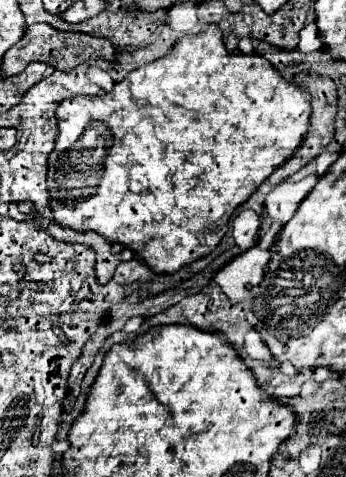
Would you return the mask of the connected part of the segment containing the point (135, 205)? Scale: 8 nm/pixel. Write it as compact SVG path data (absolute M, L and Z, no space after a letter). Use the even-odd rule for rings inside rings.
M209 24L209 28L207 28L205 32L189 34L189 36L183 36L181 40L177 40L177 42L171 46L171 50L169 50L163 58L157 58L155 62L145 64L143 68L137 68L137 70L129 72L121 82L117 82L117 84L113 86L111 92L103 92L103 94L99 94L99 96L79 94L79 96L65 98L65 100L59 104L59 108L57 108L59 134L57 134L57 138L55 138L55 148L53 148L53 152L49 154L49 172L47 172L47 188L49 188L51 198L53 198L53 202L55 202L55 206L51 206L51 210L53 210L53 214L55 214L55 220L57 220L61 226L69 226L69 228L73 228L73 230L77 230L77 232L95 230L95 232L99 232L103 238L107 238L109 242L121 242L123 246L131 248L131 250L133 250L139 258L143 258L145 264L149 264L155 272L159 272L159 274L173 274L173 272L177 272L181 266L191 264L193 260L197 260L197 258L201 258L201 256L207 256L207 254L211 254L211 252L217 248L217 244L221 242L221 238L223 238L225 232L227 232L227 222L229 222L231 214L235 212L235 208L237 208L239 204L247 202L249 196L261 186L261 182L263 182L265 178L269 178L269 176L275 172L275 168L279 168L289 156L293 156L293 152L295 152L297 146L301 144L301 140L305 138L305 132L307 132L307 128L309 128L309 114L311 114L311 96L309 96L309 92L305 92L305 88L297 88L297 84L295 84L293 80L285 80L281 74L275 72L275 68L269 64L269 60L265 60L265 58L263 58L261 54L257 54L257 52L253 52L253 54L229 52L229 50L225 48L223 40L221 40L221 30L217 28L217 24ZM75 188L93 188L93 190L89 190L89 192L93 192L93 196L89 196L89 200L65 200L65 192L75 190Z

